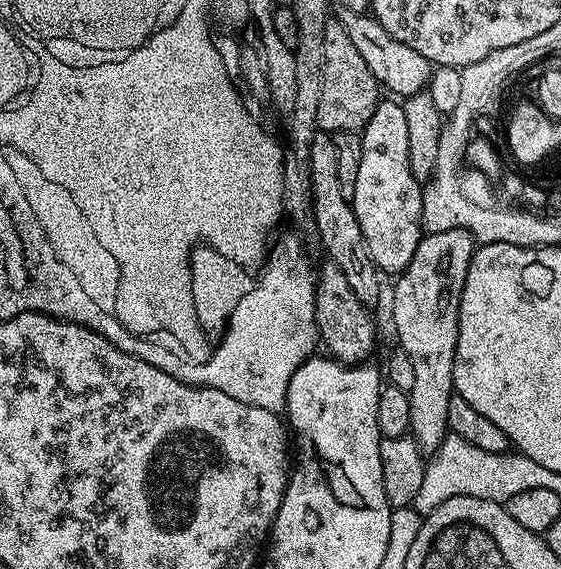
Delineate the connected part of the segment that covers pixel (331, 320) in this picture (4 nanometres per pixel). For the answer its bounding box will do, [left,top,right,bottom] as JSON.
[316,261,377,366]

